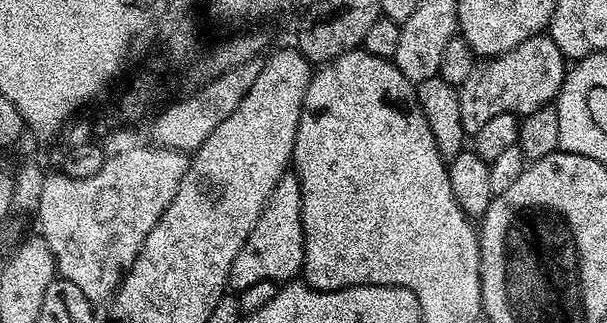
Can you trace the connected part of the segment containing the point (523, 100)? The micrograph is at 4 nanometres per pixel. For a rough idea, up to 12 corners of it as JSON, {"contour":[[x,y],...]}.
{"contour":[[547,34],[481,59],[458,88],[465,133],[560,94],[566,57]]}

